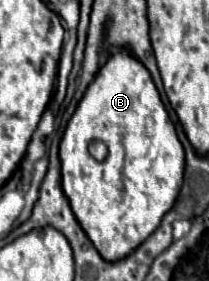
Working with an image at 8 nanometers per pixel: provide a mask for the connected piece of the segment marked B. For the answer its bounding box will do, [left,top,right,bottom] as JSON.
[59,48,185,262]

